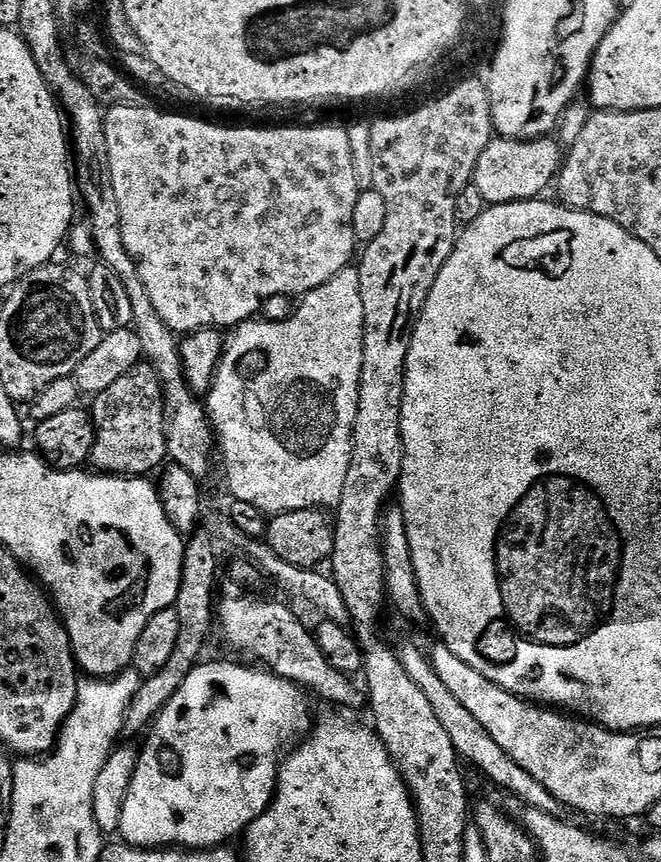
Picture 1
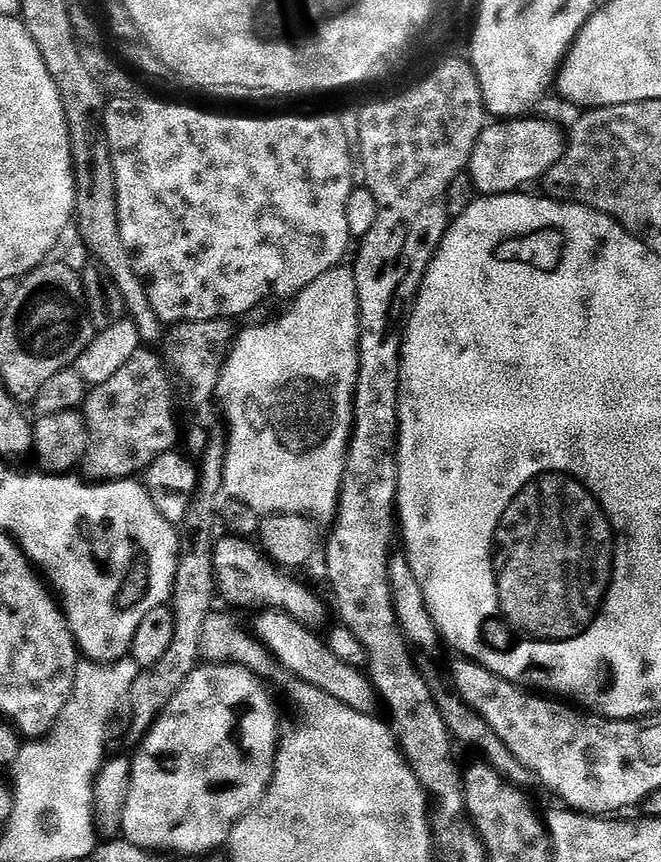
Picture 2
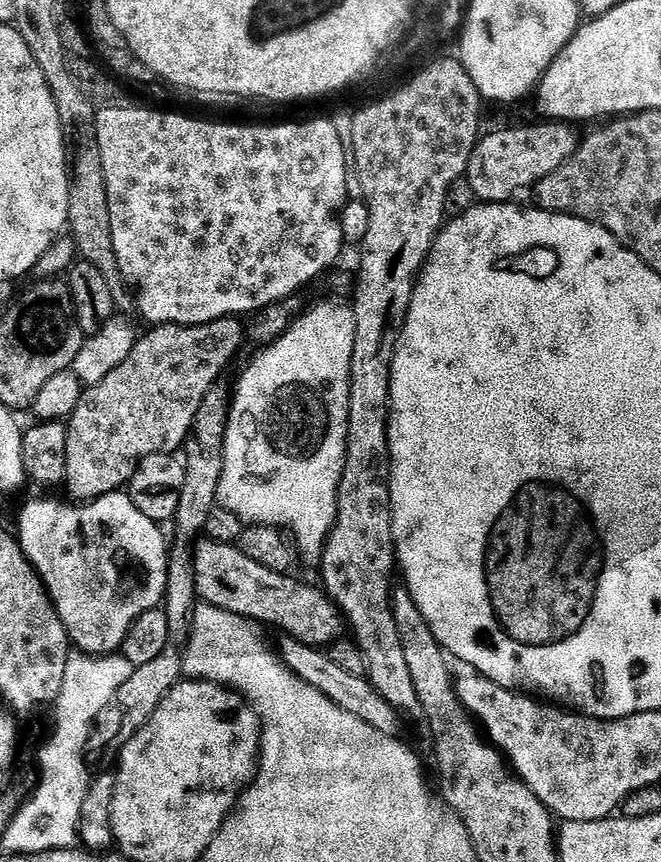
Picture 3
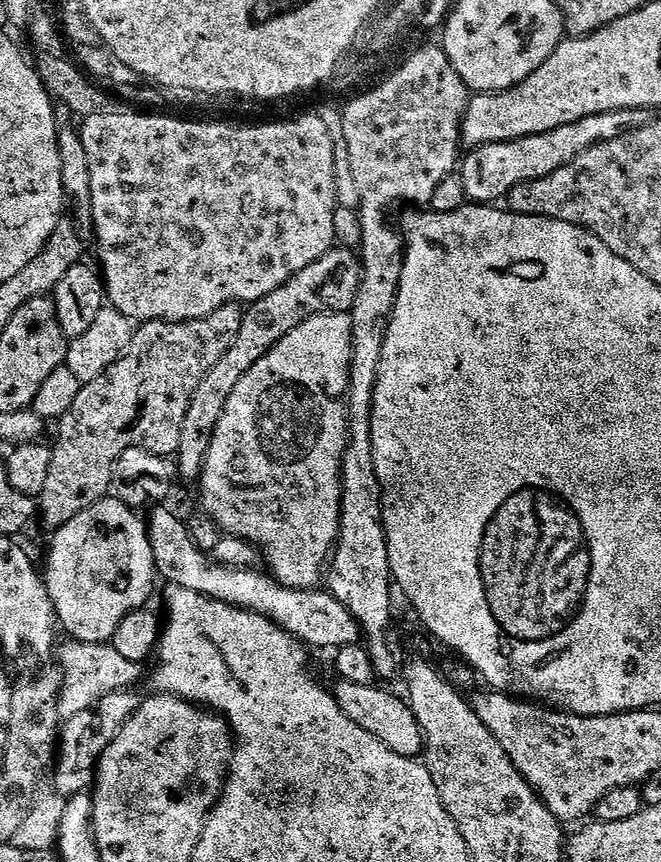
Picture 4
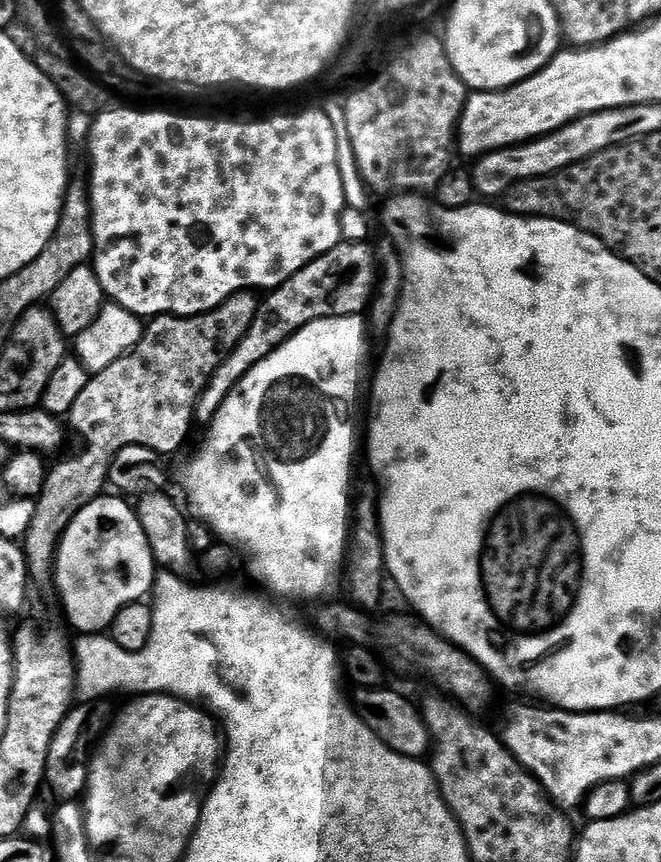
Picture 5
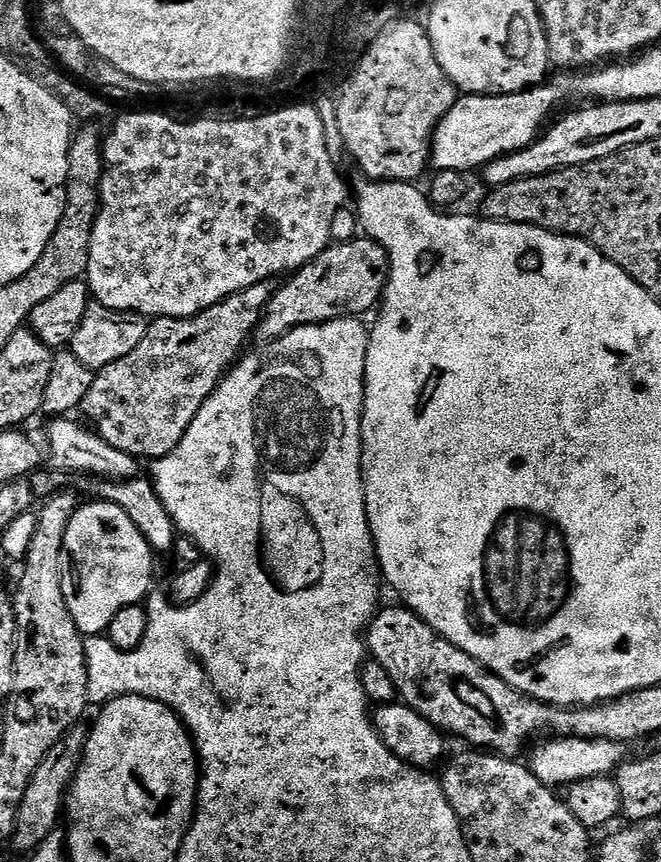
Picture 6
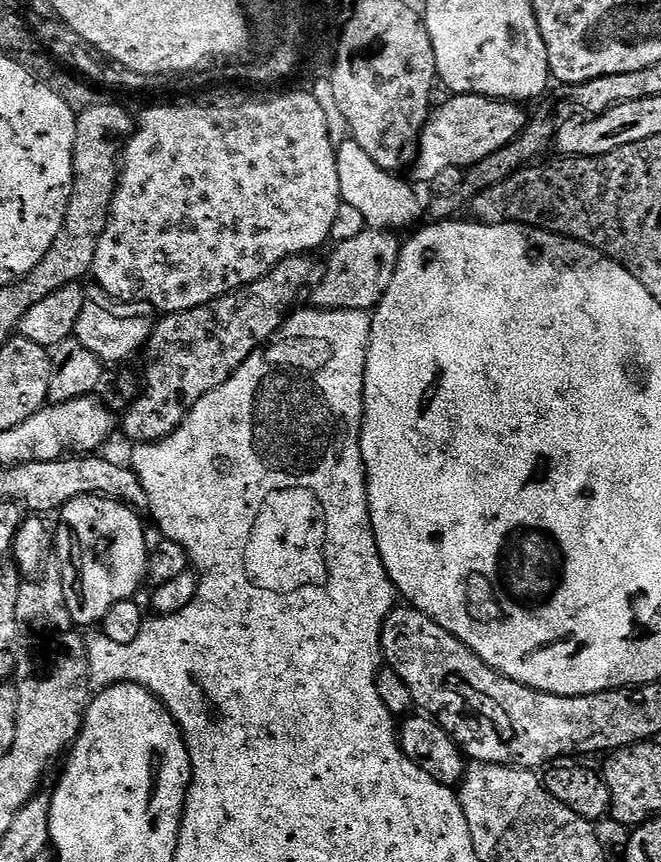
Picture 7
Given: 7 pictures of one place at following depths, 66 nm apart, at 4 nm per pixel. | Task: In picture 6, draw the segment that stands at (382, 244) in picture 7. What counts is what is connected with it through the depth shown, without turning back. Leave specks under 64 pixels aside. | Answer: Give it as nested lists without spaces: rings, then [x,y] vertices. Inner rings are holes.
[[[371,238],[329,244],[317,260],[305,264],[295,275],[283,281],[282,288],[277,287],[273,291],[272,300],[255,330],[255,339],[260,339],[261,345],[267,346],[282,339],[293,328],[354,318],[365,315],[364,312],[370,309],[373,311],[381,303],[388,286],[389,271],[388,251]]]

